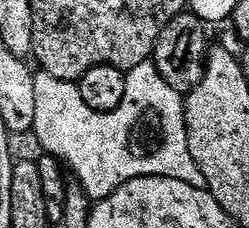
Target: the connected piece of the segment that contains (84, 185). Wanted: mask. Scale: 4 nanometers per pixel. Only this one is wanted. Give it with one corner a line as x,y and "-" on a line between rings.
151,59
138,66
127,69
128,88
125,98
116,110
110,113
98,113
86,106
82,100
79,87
73,81
59,80
43,70
35,73
34,82
34,126
32,132
38,143
44,147
47,155
55,156
63,162
74,177
75,183
87,194
89,201
104,200
114,190
134,178
157,176
174,178
190,186
205,187
206,181
202,170
190,154
190,142
186,134
186,114
184,113
185,97
162,74
158,74

